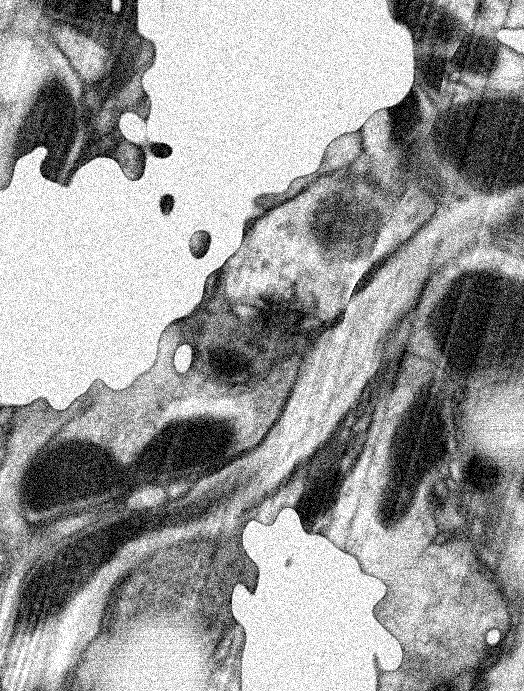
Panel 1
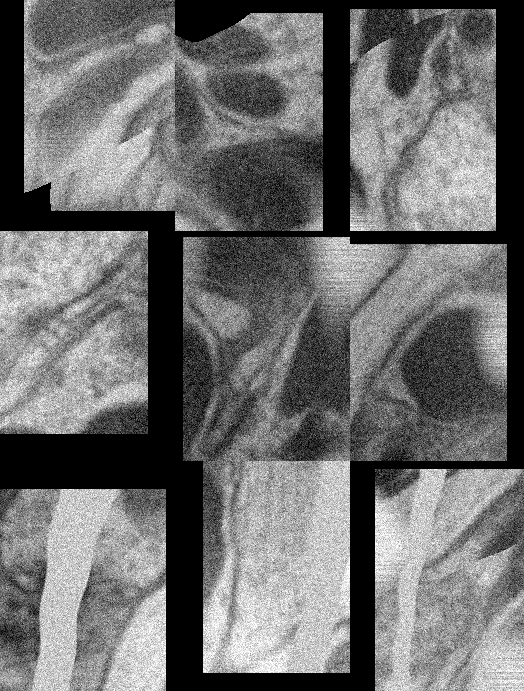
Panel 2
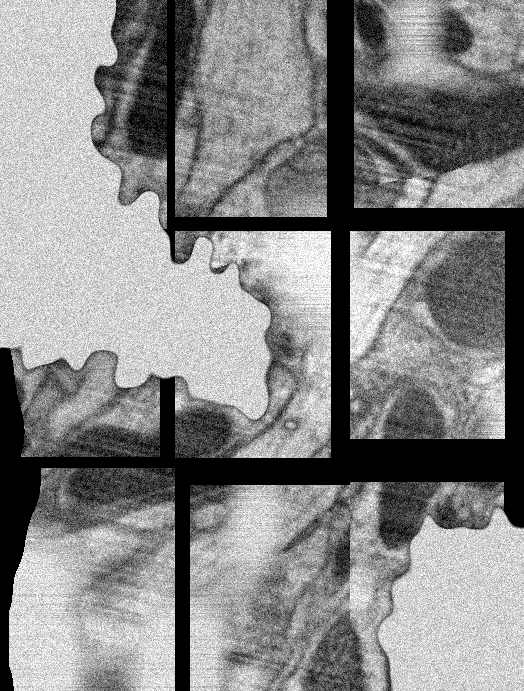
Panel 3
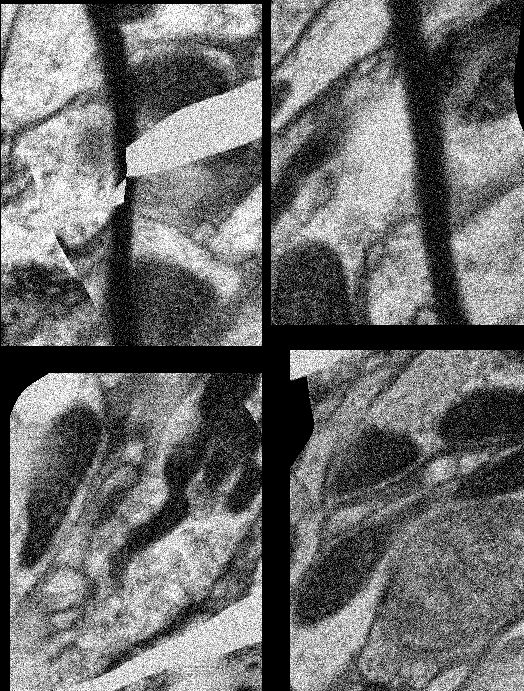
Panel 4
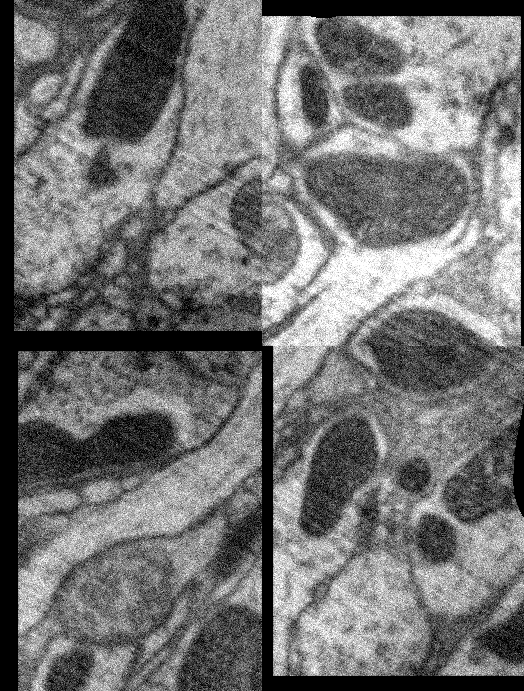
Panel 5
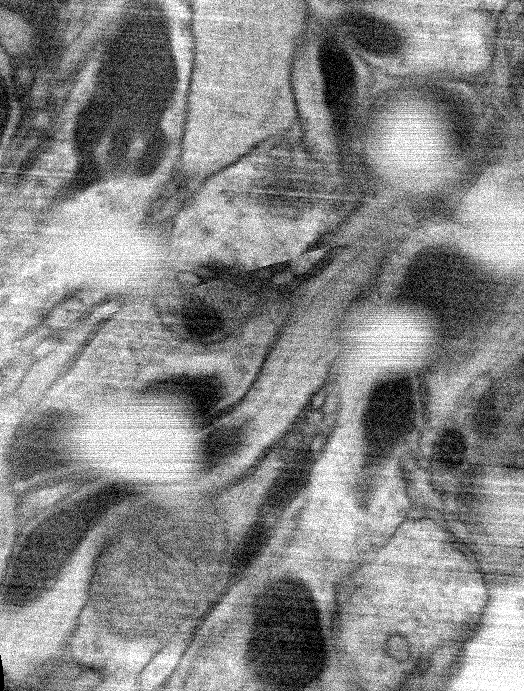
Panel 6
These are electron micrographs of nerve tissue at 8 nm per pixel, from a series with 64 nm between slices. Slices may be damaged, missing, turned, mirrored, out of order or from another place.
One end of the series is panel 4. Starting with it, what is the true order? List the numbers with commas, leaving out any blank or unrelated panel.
4, 6, 1, 2, 5, 3

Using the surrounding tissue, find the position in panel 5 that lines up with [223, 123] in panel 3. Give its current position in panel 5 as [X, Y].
[200, 130]

